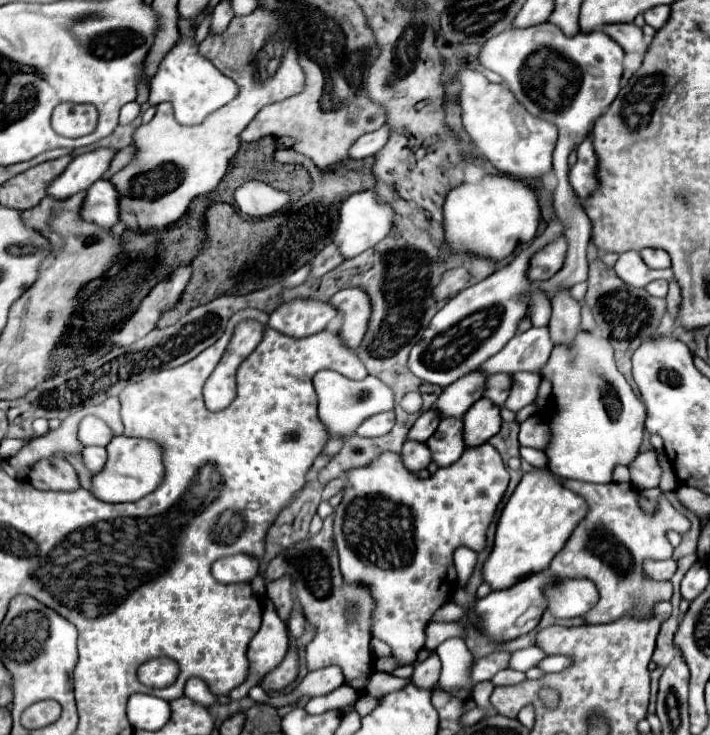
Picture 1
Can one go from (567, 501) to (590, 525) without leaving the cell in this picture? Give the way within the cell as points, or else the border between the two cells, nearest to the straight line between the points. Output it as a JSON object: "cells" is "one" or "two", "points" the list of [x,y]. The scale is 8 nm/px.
{"cells":"two","points":[[549,569],[551,560],[565,547],[566,541],[572,536],[574,529],[588,512],[587,501],[576,492],[569,490],[562,481]]}

